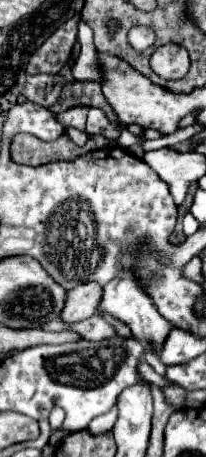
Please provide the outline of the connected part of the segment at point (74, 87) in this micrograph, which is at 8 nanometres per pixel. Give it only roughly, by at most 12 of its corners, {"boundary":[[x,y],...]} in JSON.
{"boundary":[[70,82],[62,88],[52,112],[74,106],[100,108],[120,126],[98,82]]}

